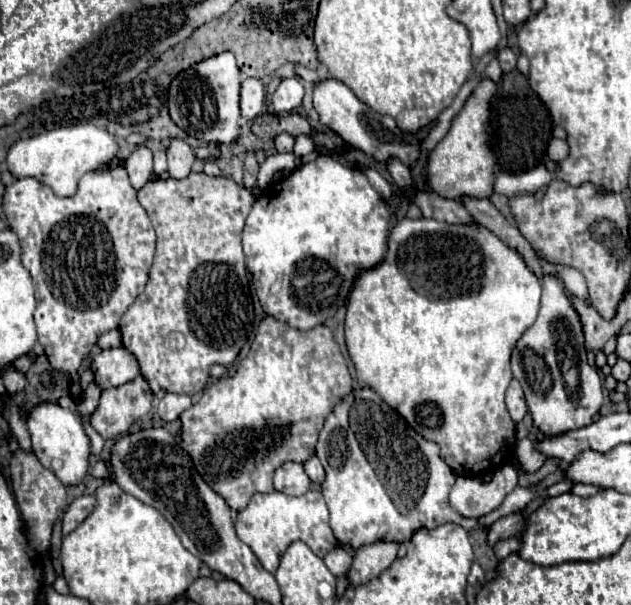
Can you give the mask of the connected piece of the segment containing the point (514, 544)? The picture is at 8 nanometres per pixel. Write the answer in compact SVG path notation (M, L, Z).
M513 536L513 538L507 538L507 540L501 540L495 544L495 556L497 560L505 560L509 554L515 554L520 549L521 542Z

